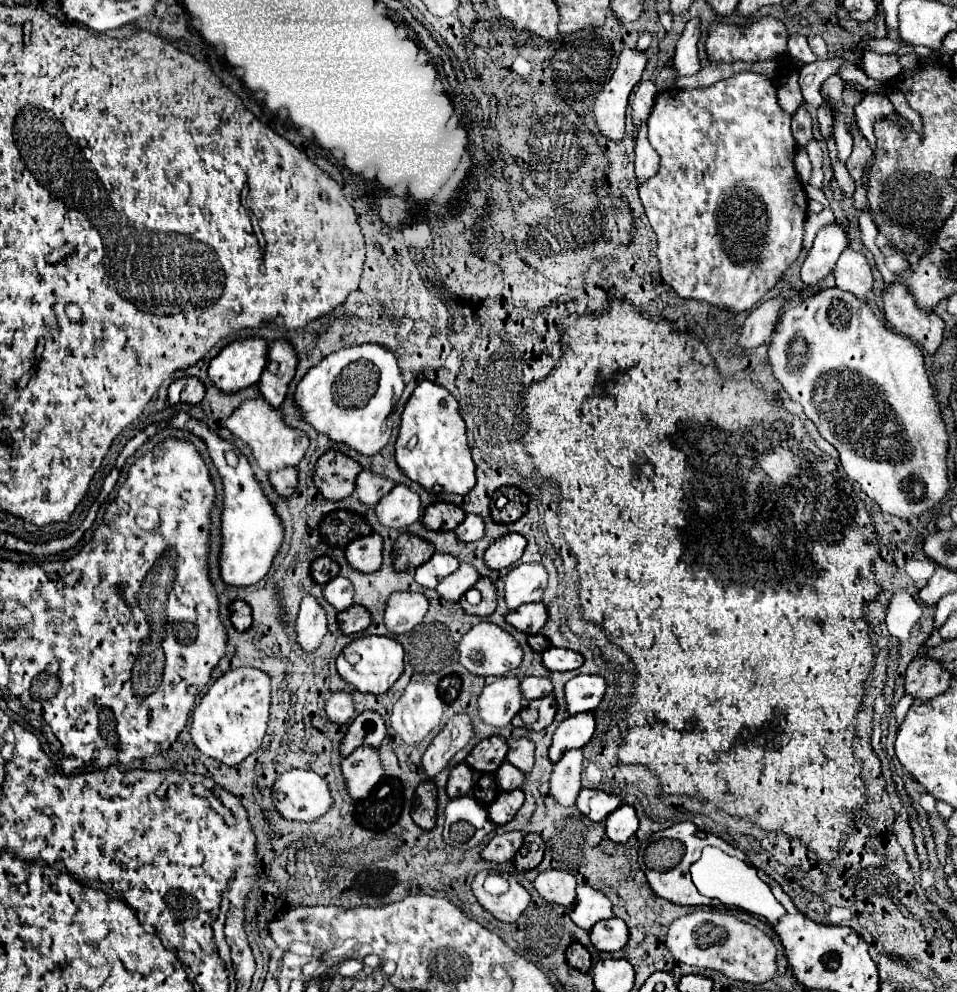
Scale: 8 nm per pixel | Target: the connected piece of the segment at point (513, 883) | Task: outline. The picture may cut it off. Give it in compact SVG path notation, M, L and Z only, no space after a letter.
M486 870L478 872L474 882L472 882L472 892L476 894L478 902L494 914L498 920L504 922L516 922L518 916L526 910L530 904L532 896L530 892L516 880L516 876L510 876L510 890L504 894L488 894L484 890L484 880L486 880Z

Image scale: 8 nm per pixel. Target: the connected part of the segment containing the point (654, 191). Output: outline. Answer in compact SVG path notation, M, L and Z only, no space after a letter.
M762 16L756 22L748 24L748 26L740 26L740 24L730 24L730 22L712 22L708 26L708 38L706 38L706 54L710 64L732 64L736 60L742 60L746 64L752 62L764 62L764 60L776 60L780 62L780 66L776 68L776 74L760 74L760 72L752 72L752 70L744 70L738 72L730 78L724 78L712 86L704 86L704 88L692 88L692 90L680 90L680 88L670 88L664 90L656 96L656 104L650 112L648 118L648 140L652 142L654 150L660 154L662 162L660 162L660 170L656 172L654 178L646 180L640 186L640 200L642 206L646 208L646 216L650 226L656 232L658 238L658 248L656 248L656 256L660 260L660 274L664 278L666 284L670 284L678 296L682 298L694 298L694 300L704 300L708 304L714 304L718 308L728 308L730 312L742 312L742 310L750 310L756 302L762 300L762 296L776 286L776 282L782 278L784 270L800 256L802 250L802 240L804 240L804 222L806 222L806 214L808 214L808 198L804 192L804 186L798 178L796 166L794 166L794 156L798 150L796 138L792 136L790 130L790 114L782 110L782 106L778 104L778 82L780 76L792 72L792 64L788 54L788 26L774 18L774 16Z

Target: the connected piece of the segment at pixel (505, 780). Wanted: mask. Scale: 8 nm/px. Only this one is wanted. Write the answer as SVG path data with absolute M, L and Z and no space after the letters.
M504 762L496 770L496 782L498 782L498 786L502 790L516 790L516 788L520 788L524 784L524 780L526 780L526 774L520 768L516 768L514 764L510 764L510 762Z

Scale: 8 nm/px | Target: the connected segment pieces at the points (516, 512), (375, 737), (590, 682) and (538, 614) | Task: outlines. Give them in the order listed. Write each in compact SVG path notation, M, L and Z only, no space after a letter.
M504 486L504 488L496 494L496 498L498 498L498 496L506 496L506 498L508 498L508 504L506 504L506 508L502 508L502 510L498 510L496 506L492 506L492 518L494 518L496 522L504 522L504 524L506 524L506 522L514 522L514 520L518 520L520 516L526 514L530 498L528 498L528 494L522 492L520 488L516 488L516 486Z
M362 712L354 718L354 722L350 724L348 728L348 734L346 738L342 740L342 748L340 752L344 756L352 754L358 746L364 746L364 744L370 744L370 746L380 746L382 740L386 738L388 734L388 728L386 728L386 722L384 718L378 714L378 712Z
M578 674L566 684L566 704L570 714L592 712L606 694L606 680L598 674Z
M530 602L526 606L520 606L518 610L510 612L506 616L508 624L514 624L514 628L526 632L526 634L538 634L542 626L548 622L548 608L542 602Z

